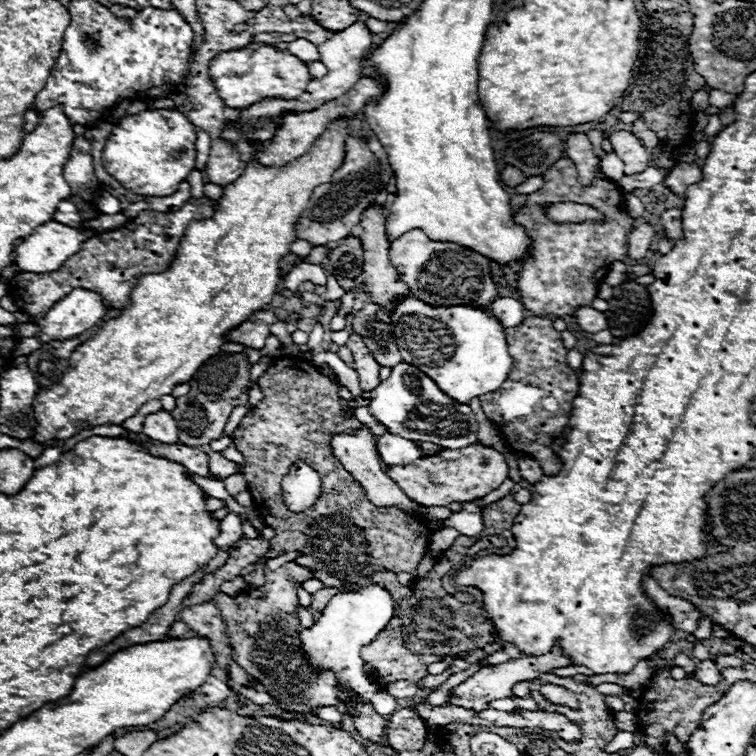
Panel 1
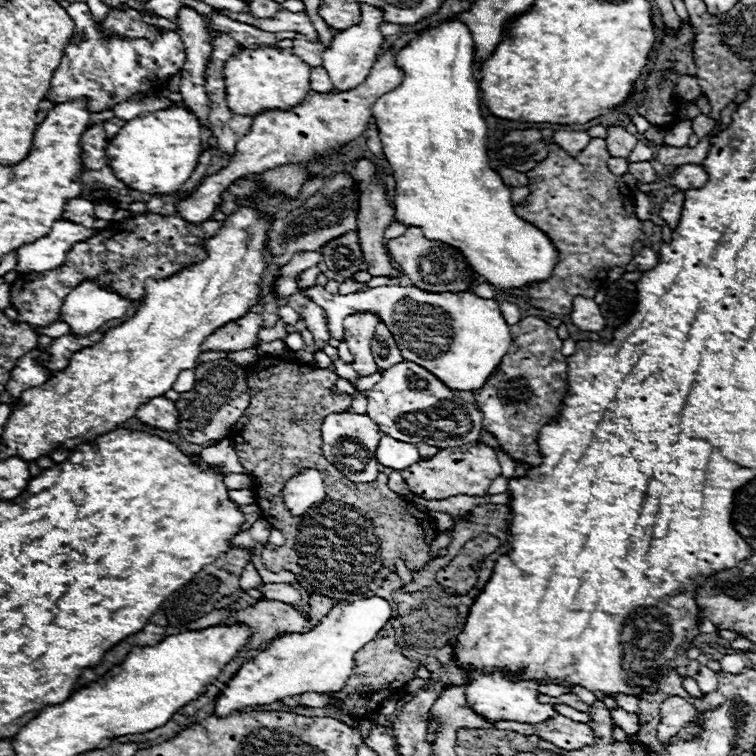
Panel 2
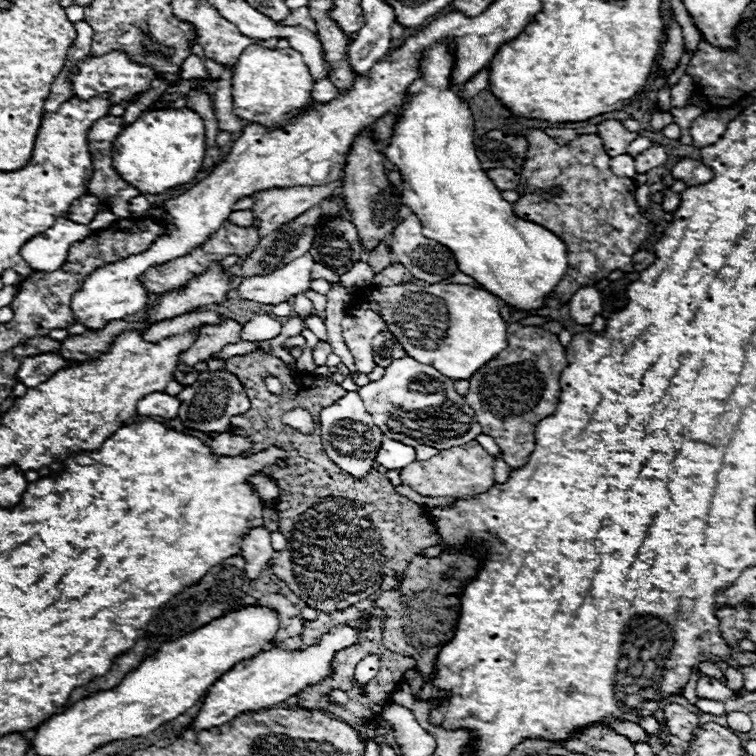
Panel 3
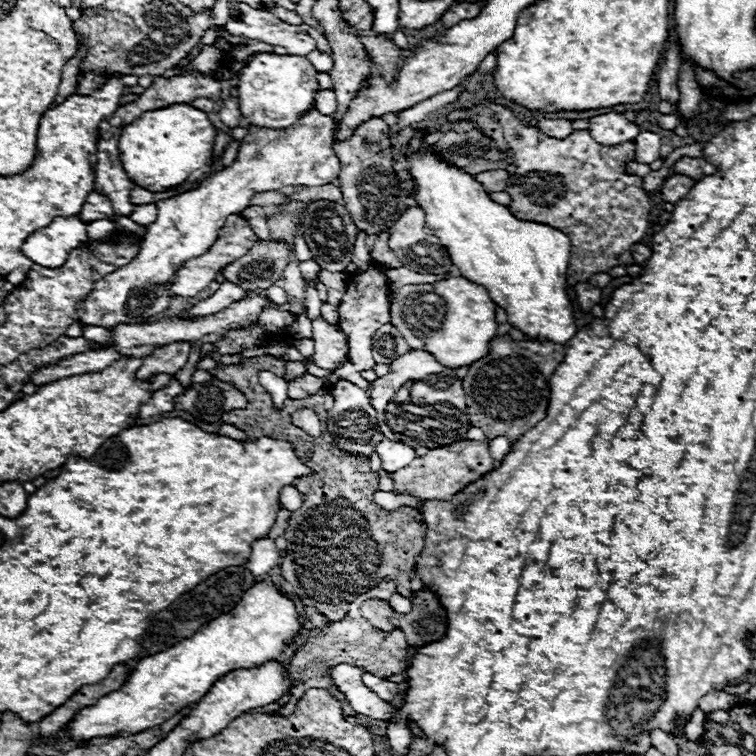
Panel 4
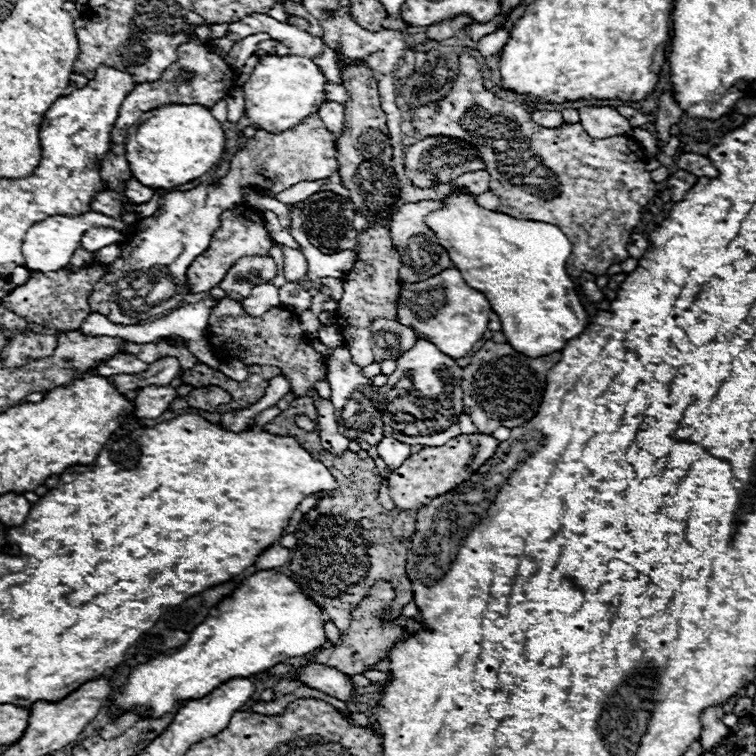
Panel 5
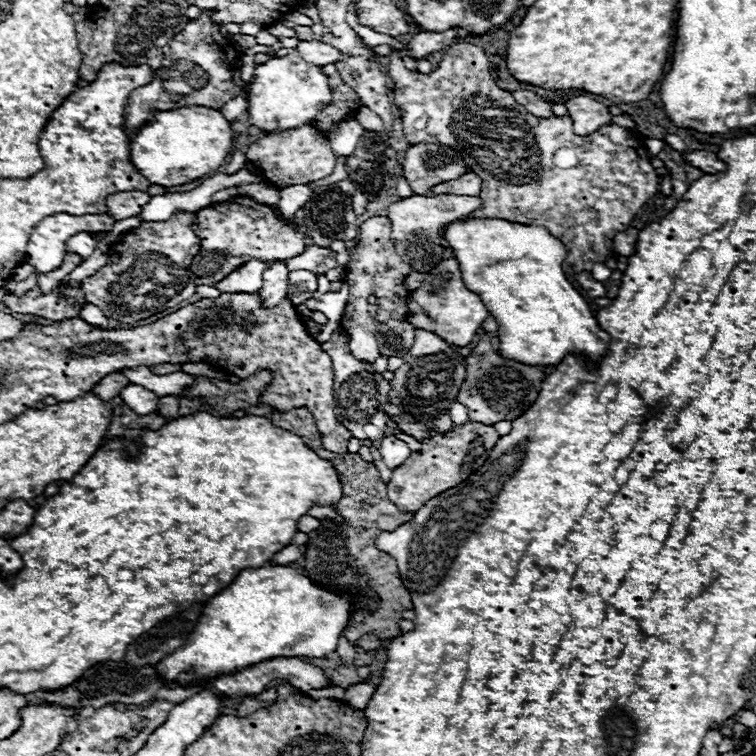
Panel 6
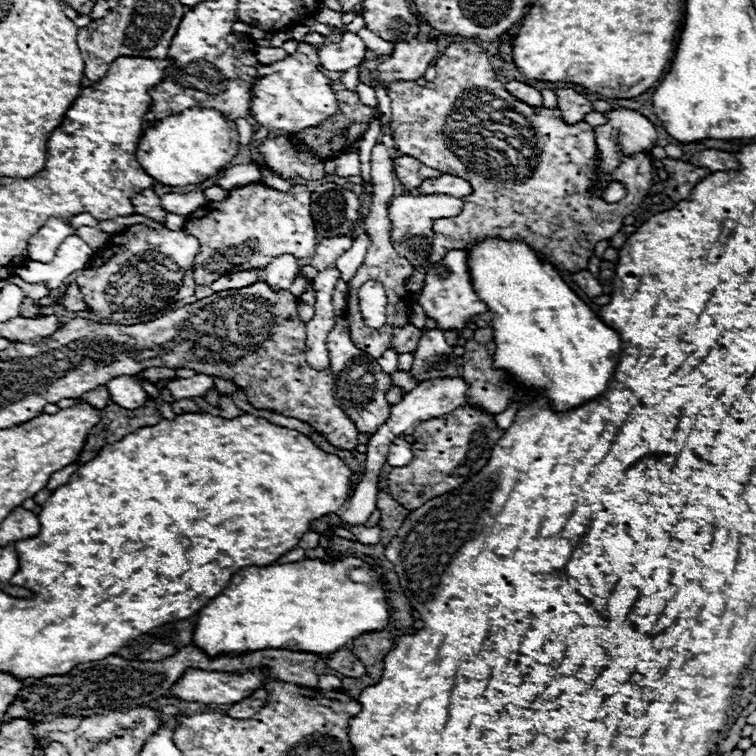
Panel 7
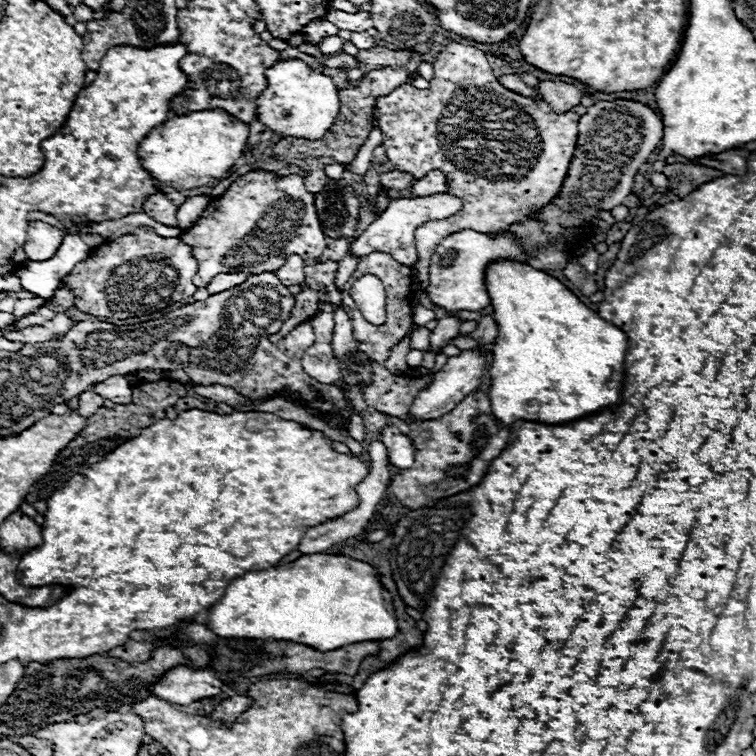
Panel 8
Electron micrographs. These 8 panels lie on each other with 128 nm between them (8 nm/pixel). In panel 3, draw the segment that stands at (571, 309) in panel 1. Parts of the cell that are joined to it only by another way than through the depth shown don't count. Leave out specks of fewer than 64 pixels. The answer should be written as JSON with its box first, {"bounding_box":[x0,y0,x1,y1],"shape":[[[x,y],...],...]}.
{"bounding_box":[512,130,648,302],"shape":[[[526,130],[522,134],[528,140],[526,160],[522,164],[520,182],[518,182],[518,184],[524,186],[524,192],[512,204],[512,208],[514,208],[514,214],[518,214],[520,218],[536,222],[536,224],[552,230],[554,234],[558,234],[566,242],[568,270],[566,270],[566,278],[562,278],[562,282],[556,286],[554,298],[560,298],[560,300],[566,302],[566,300],[570,300],[570,296],[578,288],[598,284],[602,278],[606,278],[614,270],[632,272],[634,270],[632,256],[634,256],[634,252],[640,250],[640,244],[648,236],[648,220],[640,212],[640,208],[636,204],[636,198],[634,198],[636,182],[632,178],[620,178],[610,170],[610,156],[606,154],[606,150],[602,146],[602,140],[596,134],[582,134],[582,136],[578,136],[576,140],[568,142],[564,146],[556,144],[542,130]]]}

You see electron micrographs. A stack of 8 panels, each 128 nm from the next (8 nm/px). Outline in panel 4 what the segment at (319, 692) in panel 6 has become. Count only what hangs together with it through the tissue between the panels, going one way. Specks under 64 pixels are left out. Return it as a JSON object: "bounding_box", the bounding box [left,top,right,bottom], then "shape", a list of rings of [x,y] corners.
{"bounding_box":[272,578,408,716],"shape":[[[390,578],[382,580],[376,588],[372,588],[372,592],[366,592],[362,596],[358,596],[352,604],[350,610],[346,614],[346,618],[342,622],[330,622],[326,630],[318,630],[312,628],[308,632],[308,640],[306,644],[302,644],[298,648],[298,652],[294,654],[290,666],[292,666],[292,674],[288,674],[294,680],[294,686],[290,688],[290,702],[284,704],[280,710],[272,712],[272,716],[288,716],[294,712],[298,698],[302,698],[302,694],[310,688],[324,688],[328,692],[332,692],[336,700],[340,700],[342,704],[342,714],[348,716],[356,716],[356,712],[348,706],[348,701],[344,700],[344,695],[336,689],[336,686],[330,682],[330,678],[326,676],[326,670],[344,662],[362,670],[370,670],[370,674],[382,678],[382,676],[390,676],[390,674],[398,674],[408,666],[408,644],[406,638],[402,634],[402,630],[392,630],[392,632],[382,632],[380,628],[374,628],[368,620],[360,620],[360,602],[364,600],[384,600],[386,604],[390,602],[392,592],[396,592],[396,586]]]}

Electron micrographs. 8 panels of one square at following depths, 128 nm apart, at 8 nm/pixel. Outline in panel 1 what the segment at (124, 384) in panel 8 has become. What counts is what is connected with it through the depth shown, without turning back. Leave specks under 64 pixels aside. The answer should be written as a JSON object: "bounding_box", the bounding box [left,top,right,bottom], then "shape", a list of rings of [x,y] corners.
{"bounding_box":[142,410,178,444],"shape":[[[166,410],[148,414],[148,416],[144,418],[142,430],[144,430],[146,436],[150,436],[150,438],[154,438],[154,440],[158,440],[158,442],[164,442],[164,444],[174,444],[174,442],[178,442],[176,422],[174,422],[172,414],[168,414]]]}

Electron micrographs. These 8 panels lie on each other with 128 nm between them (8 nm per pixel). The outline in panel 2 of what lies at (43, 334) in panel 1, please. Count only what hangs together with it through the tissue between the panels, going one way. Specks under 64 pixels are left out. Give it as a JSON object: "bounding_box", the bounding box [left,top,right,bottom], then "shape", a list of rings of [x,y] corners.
{"bounding_box":[60,280,134,336],"shape":[[[86,280],[66,296],[60,320],[70,324],[72,334],[86,336],[102,328],[108,320],[122,318],[132,304],[134,300],[106,290],[96,280]]]}

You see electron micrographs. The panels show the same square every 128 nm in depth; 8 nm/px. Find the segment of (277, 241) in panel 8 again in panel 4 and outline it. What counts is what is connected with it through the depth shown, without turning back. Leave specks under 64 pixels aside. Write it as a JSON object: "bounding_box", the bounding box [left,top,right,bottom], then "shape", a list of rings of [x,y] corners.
{"bounding_box":[170,214,258,296],"shape":[[[234,214],[234,216],[228,216],[226,218],[226,224],[222,228],[222,232],[218,234],[218,240],[214,242],[214,248],[210,248],[206,254],[198,256],[198,260],[190,260],[186,262],[174,276],[172,284],[170,284],[170,290],[178,296],[196,296],[198,292],[202,292],[204,288],[208,288],[208,284],[216,278],[216,274],[220,274],[224,270],[224,266],[232,264],[234,260],[238,260],[240,256],[244,256],[254,244],[258,242],[258,236],[254,234],[254,230],[250,228],[248,220],[242,218],[240,214]]]}

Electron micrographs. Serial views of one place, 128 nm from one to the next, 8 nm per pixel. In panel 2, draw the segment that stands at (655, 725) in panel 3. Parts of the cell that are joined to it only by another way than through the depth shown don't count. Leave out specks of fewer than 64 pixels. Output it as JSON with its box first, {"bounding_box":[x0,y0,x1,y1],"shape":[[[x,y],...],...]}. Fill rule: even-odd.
{"bounding_box":[614,694,639,714],"shape":[[[617,694],[614,696],[618,705],[629,713],[638,714],[639,713],[639,698],[636,696],[627,694]],[[624,702],[624,704],[622,704]]]}

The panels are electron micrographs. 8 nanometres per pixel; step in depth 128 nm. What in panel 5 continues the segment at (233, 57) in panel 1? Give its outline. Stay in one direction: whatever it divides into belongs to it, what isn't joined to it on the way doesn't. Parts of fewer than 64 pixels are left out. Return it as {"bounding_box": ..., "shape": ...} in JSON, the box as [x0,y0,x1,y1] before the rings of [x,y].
{"bounding_box":[242,56,326,132],"shape":[[[262,56],[248,82],[242,86],[246,98],[246,116],[256,128],[266,132],[284,132],[298,126],[310,114],[316,114],[326,100],[326,78],[322,70],[304,56]]]}

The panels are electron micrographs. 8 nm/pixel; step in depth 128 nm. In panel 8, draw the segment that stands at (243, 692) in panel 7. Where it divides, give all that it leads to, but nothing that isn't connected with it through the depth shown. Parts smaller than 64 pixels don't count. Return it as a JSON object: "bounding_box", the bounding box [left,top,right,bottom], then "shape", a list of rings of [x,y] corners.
{"bounding_box":[150,666,226,706],"shape":[[[176,666],[164,672],[164,676],[150,686],[150,694],[154,698],[188,706],[200,698],[210,698],[218,694],[226,686],[218,674],[208,670],[190,670],[186,666]]]}

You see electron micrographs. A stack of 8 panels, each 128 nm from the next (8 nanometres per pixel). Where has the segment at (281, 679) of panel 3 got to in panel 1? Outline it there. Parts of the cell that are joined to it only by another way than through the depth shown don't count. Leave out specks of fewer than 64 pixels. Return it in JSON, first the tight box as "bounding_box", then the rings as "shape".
{"bounding_box":[298,584,398,716],"shape":[[[370,584],[366,588],[358,588],[348,594],[336,594],[328,602],[328,606],[320,614],[320,618],[314,622],[314,626],[298,632],[300,648],[310,666],[316,672],[332,670],[336,674],[336,680],[340,686],[370,700],[370,704],[382,716],[392,716],[398,708],[398,702],[386,690],[380,690],[376,684],[366,680],[364,670],[362,670],[364,662],[360,658],[360,648],[370,644],[394,616],[396,616],[396,608],[394,608],[392,596],[382,586]]]}

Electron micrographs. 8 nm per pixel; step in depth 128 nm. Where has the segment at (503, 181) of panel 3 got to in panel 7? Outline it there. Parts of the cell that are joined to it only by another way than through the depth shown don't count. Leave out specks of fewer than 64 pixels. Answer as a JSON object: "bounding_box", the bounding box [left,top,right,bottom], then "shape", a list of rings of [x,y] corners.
{"bounding_box":[418,174,472,196],"shape":[[[442,174],[438,178],[428,178],[418,186],[418,194],[448,194],[448,196],[468,196],[472,192],[470,184],[458,176]]]}

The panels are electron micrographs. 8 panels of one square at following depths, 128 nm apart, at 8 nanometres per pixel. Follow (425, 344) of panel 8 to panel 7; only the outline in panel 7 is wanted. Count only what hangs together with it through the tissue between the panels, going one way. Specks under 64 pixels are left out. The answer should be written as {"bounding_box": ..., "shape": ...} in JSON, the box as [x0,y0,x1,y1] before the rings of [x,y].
{"bounding_box":[392,324,422,354],"shape":[[[408,324],[406,328],[398,328],[398,332],[394,332],[394,340],[392,340],[392,348],[398,352],[398,354],[404,354],[404,352],[414,352],[416,346],[418,346],[418,340],[420,340],[422,332]]]}

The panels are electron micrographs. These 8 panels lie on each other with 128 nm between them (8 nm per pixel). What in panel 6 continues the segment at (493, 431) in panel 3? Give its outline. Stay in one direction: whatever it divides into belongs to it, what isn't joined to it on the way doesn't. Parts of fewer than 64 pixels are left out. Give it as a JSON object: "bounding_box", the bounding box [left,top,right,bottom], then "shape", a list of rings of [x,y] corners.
{"bounding_box":[456,334,544,426],"shape":[[[483,334],[480,338],[478,346],[466,358],[468,376],[462,382],[456,400],[468,408],[470,420],[492,426],[500,420],[514,420],[532,406],[532,402],[538,398],[544,370],[538,366],[524,366],[512,360],[504,360],[498,352],[492,350],[488,334]]]}

